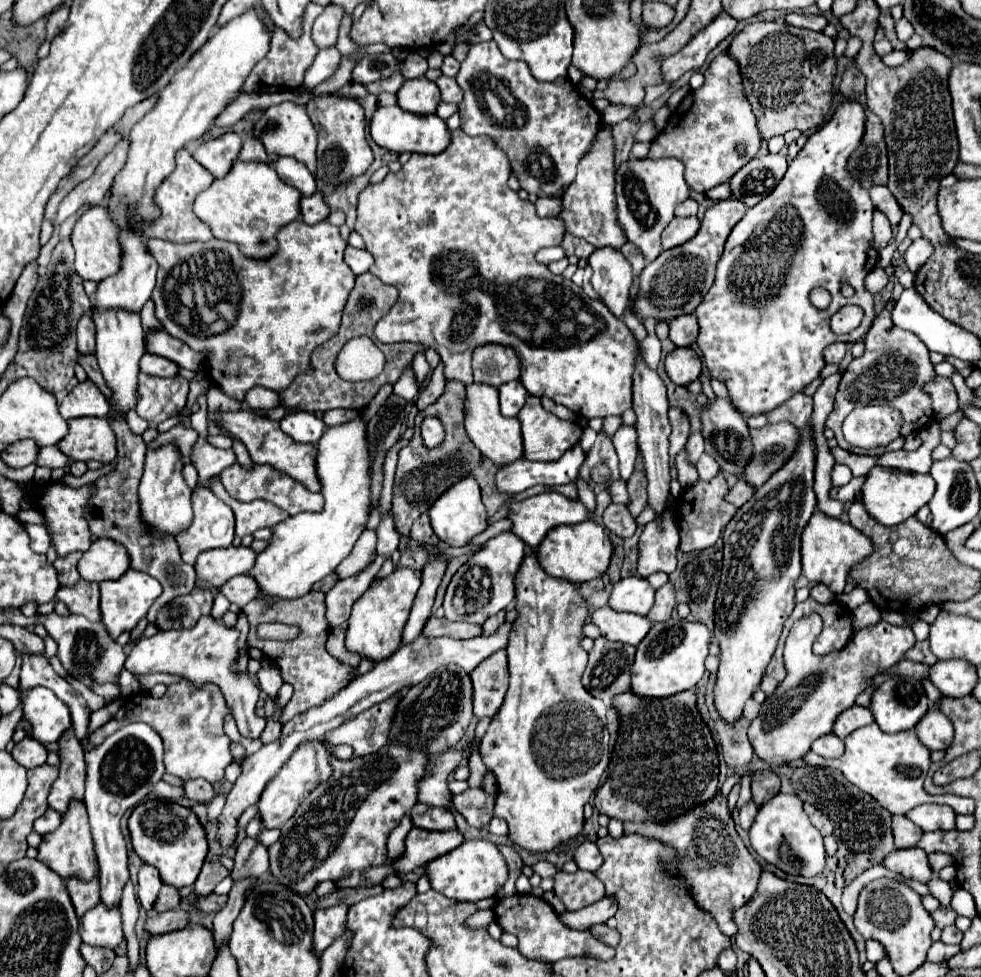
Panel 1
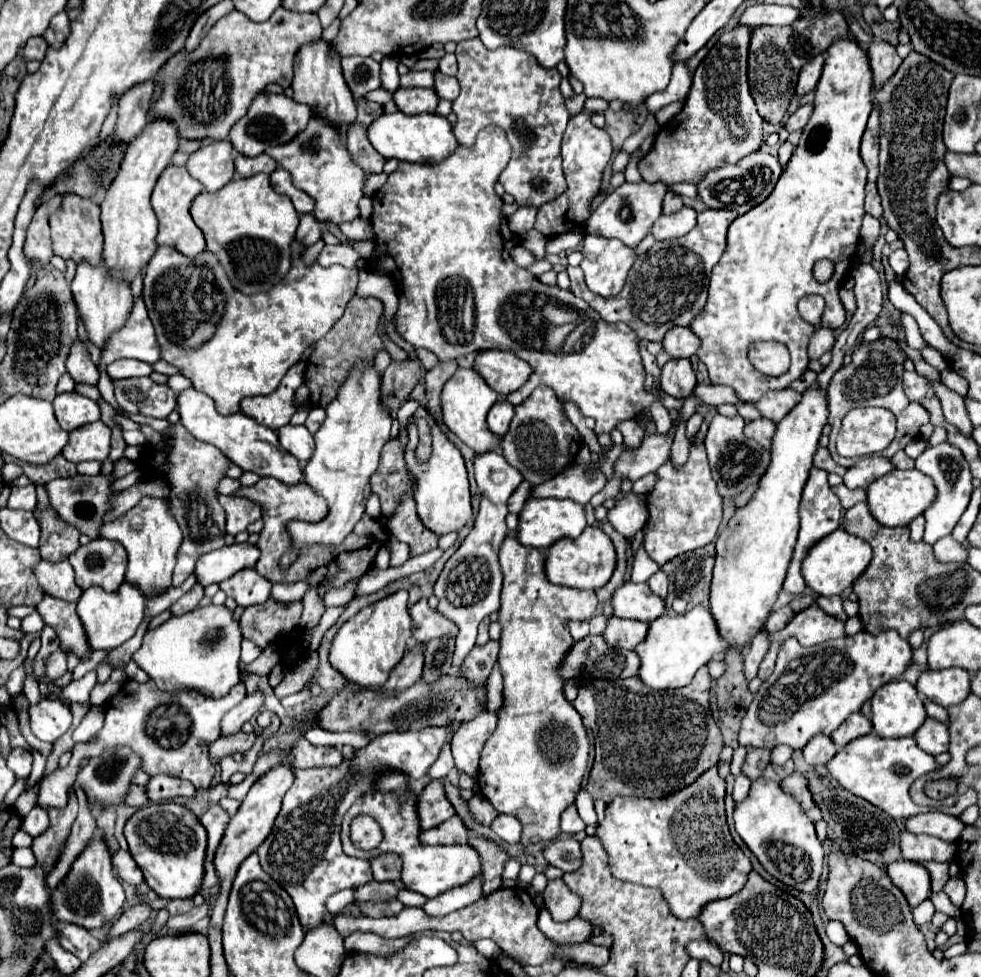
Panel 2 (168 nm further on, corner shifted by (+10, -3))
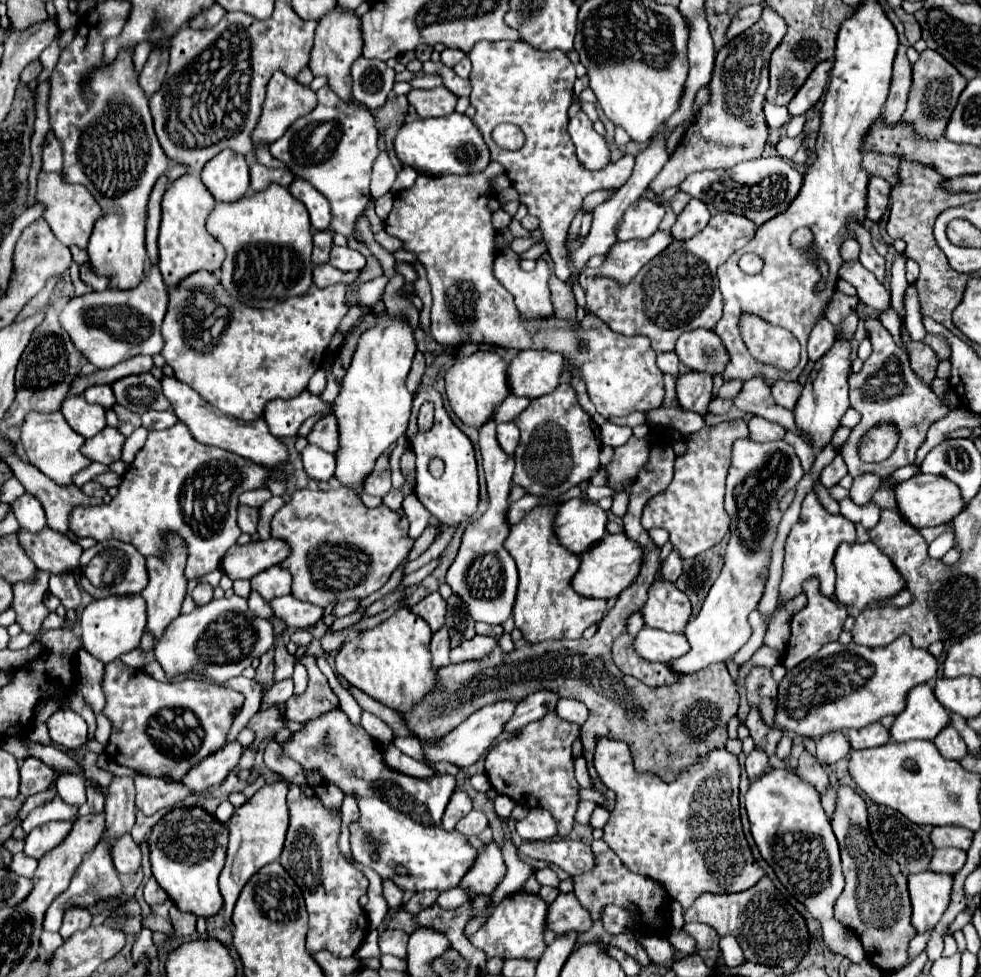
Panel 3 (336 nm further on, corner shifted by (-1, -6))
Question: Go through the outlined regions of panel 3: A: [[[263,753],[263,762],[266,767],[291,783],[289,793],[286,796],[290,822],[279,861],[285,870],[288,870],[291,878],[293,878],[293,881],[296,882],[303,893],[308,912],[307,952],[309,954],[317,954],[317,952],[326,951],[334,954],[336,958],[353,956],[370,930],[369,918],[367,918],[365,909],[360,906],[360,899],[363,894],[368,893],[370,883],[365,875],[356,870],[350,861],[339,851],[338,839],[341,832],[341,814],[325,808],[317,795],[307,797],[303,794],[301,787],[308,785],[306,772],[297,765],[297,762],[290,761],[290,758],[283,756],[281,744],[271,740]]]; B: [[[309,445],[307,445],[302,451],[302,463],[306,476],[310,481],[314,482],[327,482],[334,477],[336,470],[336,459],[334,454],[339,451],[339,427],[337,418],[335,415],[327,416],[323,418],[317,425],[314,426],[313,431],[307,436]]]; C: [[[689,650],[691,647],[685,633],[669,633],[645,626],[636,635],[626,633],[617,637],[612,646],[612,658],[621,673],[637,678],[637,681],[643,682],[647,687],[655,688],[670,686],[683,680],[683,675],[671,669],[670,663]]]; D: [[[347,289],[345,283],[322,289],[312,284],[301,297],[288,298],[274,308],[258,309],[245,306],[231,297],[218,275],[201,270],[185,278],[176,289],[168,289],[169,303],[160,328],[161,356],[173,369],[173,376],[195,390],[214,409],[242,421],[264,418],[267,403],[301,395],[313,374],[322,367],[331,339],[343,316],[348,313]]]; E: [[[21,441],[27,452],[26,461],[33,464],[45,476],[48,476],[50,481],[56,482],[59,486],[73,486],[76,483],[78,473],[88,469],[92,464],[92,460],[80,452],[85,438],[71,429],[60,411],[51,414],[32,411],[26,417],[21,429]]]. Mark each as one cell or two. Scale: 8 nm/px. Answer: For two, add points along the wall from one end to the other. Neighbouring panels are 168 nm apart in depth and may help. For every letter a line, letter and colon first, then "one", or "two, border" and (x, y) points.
A: one
B: two, border (309, 445), (317, 445), (333, 455)
C: two, border (636, 635), (633, 641), (633, 648), (638, 653), (649, 660), (669, 663)
D: one
E: one

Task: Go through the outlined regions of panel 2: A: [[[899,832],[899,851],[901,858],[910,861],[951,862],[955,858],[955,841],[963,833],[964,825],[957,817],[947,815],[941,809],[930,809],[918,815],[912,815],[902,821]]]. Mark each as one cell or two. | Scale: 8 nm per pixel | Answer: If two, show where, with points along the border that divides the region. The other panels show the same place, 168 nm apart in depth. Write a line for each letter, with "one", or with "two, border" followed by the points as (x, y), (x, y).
A: two, border (903, 828), (910, 832), (930, 834), (946, 841), (954, 842)

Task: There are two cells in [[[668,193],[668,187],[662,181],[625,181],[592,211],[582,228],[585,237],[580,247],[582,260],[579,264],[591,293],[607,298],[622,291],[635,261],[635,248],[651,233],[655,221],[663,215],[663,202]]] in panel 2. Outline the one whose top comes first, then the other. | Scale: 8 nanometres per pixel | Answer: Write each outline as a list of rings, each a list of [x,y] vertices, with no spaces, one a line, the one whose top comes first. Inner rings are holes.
[[[646,180],[638,183],[625,181],[607,194],[604,201],[592,211],[582,228],[583,232],[602,238],[614,238],[627,247],[636,248],[642,239],[651,233],[655,221],[663,215],[663,202],[668,193],[668,187],[662,181],[655,183]]]
[[[585,234],[579,264],[586,286],[599,297],[614,297],[622,291],[635,261],[635,248],[614,238]]]

